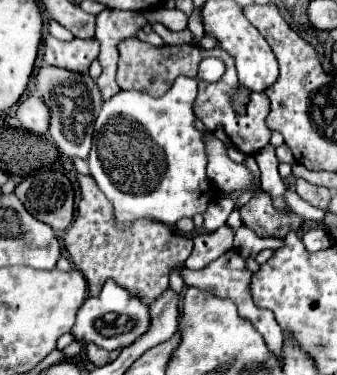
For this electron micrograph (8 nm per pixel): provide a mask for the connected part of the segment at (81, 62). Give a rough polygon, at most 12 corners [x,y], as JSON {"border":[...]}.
{"border":[[44,38],[44,62],[86,72],[96,60],[96,38]]}

